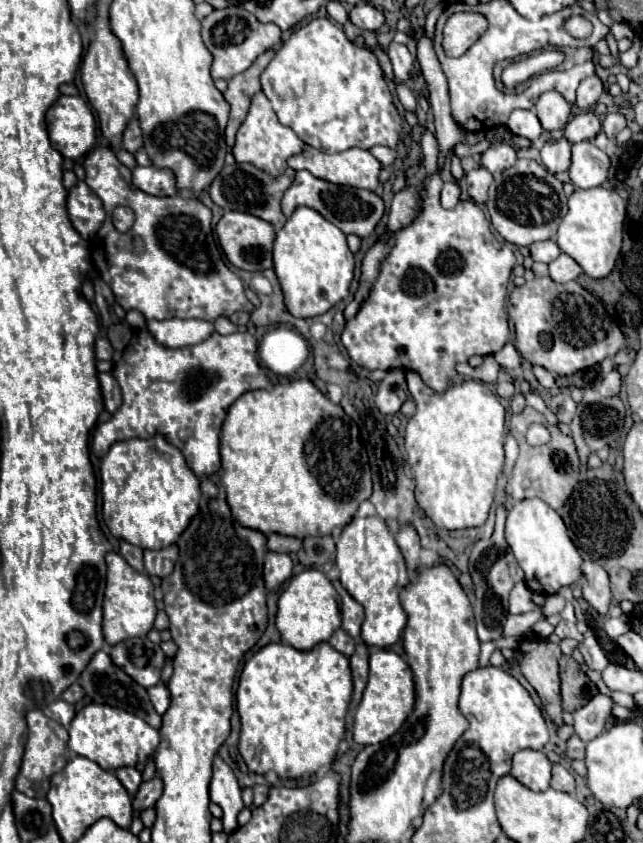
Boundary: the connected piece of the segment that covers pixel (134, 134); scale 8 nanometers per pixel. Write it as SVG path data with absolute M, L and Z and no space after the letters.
M133 118L129 122L129 126L123 132L123 148L131 154L135 154L137 150L143 148L143 140L141 140L141 128L139 128L139 120Z

